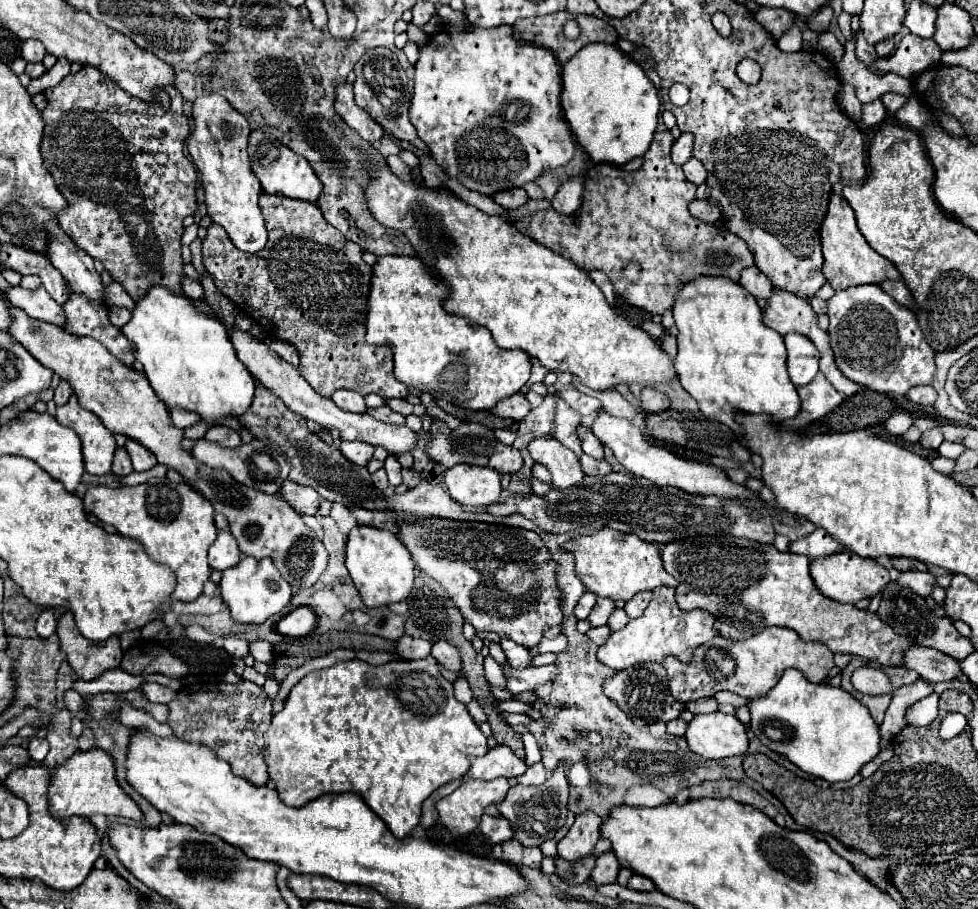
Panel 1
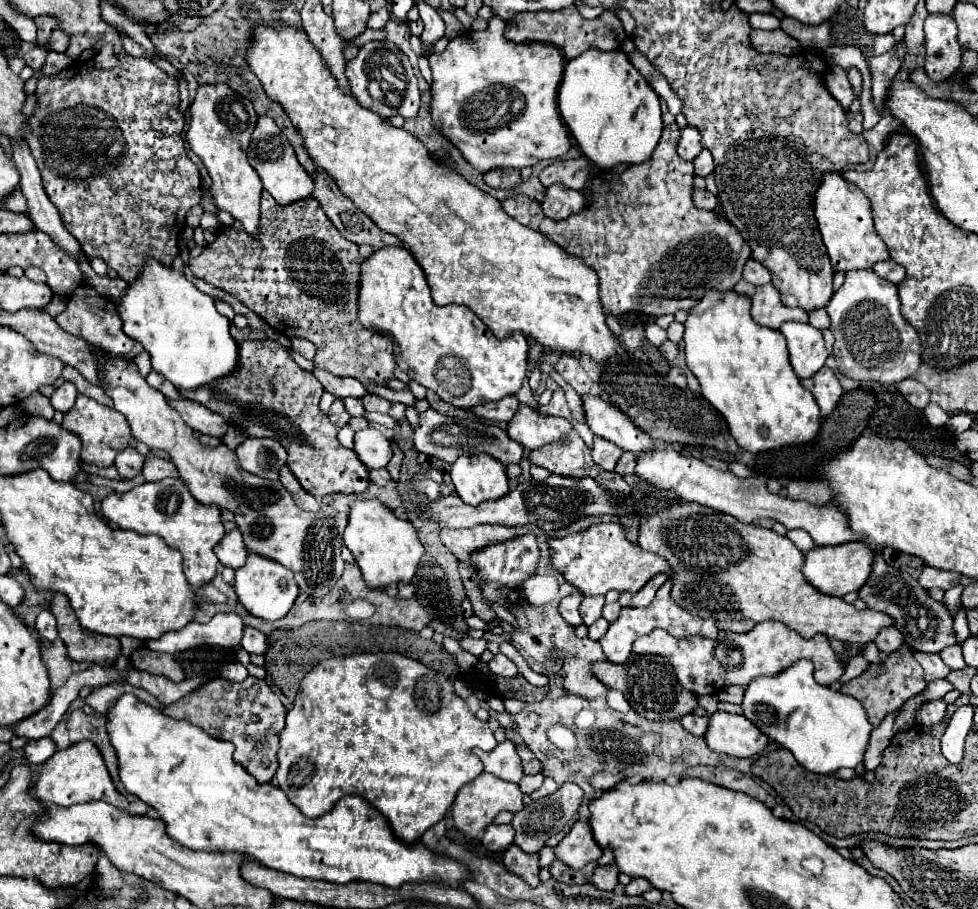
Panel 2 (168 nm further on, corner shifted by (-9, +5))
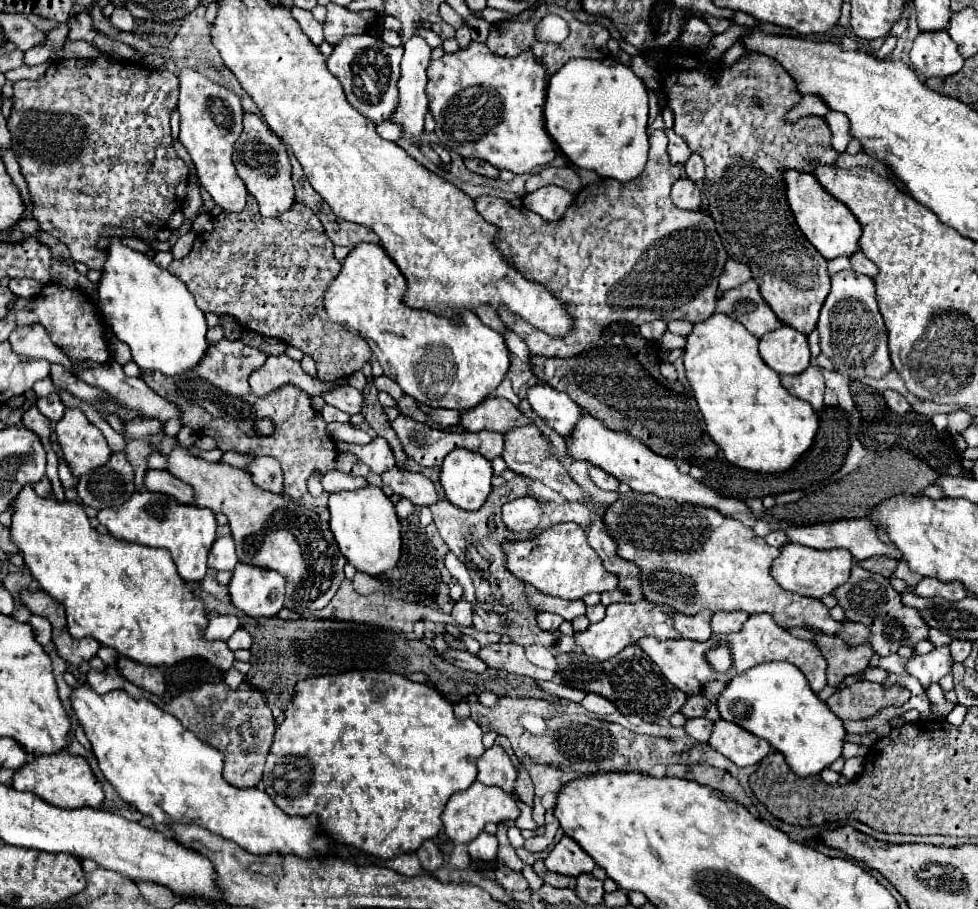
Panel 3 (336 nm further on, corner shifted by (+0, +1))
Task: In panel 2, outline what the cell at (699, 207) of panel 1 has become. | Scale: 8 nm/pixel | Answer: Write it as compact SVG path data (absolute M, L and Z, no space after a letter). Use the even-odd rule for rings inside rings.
M693 189L693 201L699 209L715 209L717 207L717 197L709 191L701 191L701 189Z

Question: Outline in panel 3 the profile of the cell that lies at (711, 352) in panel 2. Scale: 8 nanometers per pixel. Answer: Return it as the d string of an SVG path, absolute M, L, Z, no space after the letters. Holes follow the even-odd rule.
M716 313L702 323L694 325L694 331L686 337L684 367L698 401L698 407L706 421L706 431L712 441L720 447L724 457L742 469L758 473L784 473L796 465L800 455L810 449L816 429L818 415L804 399L790 395L778 379L778 373L770 369L758 355L758 337L750 335L738 321Z

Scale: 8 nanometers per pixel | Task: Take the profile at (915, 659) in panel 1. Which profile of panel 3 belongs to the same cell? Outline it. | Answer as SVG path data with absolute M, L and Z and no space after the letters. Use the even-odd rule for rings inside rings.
M842 621L842 629L838 631L838 637L852 645L866 643L868 635L870 635L868 627L862 627L862 623L852 623L852 621Z

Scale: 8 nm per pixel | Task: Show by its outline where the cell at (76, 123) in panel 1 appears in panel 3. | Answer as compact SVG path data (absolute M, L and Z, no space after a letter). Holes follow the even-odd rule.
M106 57L98 59L60 59L54 61L46 73L36 79L36 81L18 81L14 83L14 97L12 97L12 115L8 119L8 129L12 133L12 151L20 163L20 171L26 179L28 193L32 199L32 219L36 219L42 227L42 231L50 233L58 241L62 241L74 261L80 261L88 265L90 269L102 271L104 261L106 261L106 251L96 249L96 243L100 239L102 227L124 227L134 231L142 239L154 239L156 231L166 227L168 217L180 209L186 196L188 185L188 165L176 155L172 147L172 137L170 137L170 113L178 105L178 77L170 71L150 71L142 69L136 63L110 63Z

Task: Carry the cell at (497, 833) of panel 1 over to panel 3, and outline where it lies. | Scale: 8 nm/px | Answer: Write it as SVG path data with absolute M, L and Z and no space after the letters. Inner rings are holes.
M480 833L468 845L470 857L472 859L480 859L480 861L494 861L496 859L496 851L498 851L498 839L494 835L488 835L488 833Z

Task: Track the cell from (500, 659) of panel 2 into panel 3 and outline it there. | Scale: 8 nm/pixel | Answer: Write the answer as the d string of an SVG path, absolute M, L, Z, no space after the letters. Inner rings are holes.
M446 649L444 653L438 653L442 659L454 663L460 669L468 669L468 671L486 671L486 663L482 663L476 655L470 655L468 651L458 651L458 649Z

